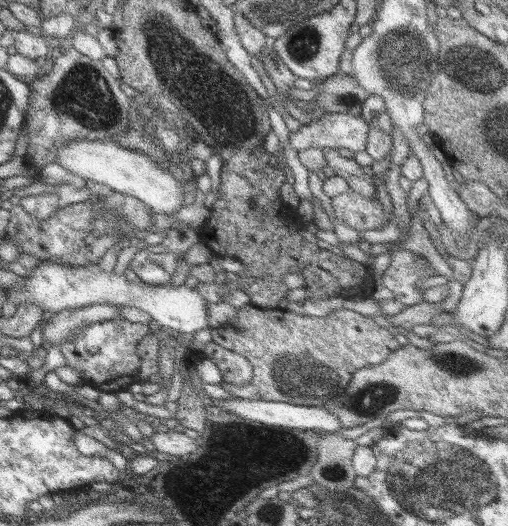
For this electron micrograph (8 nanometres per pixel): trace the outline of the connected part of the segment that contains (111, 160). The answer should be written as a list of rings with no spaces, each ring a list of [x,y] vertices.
[[[112,140],[67,142],[57,150],[56,163],[71,174],[85,179],[91,186],[107,186],[111,192],[125,194],[139,200],[153,214],[173,215],[183,208],[182,203],[185,202],[185,188],[166,168],[157,165],[147,155],[125,149]]]

